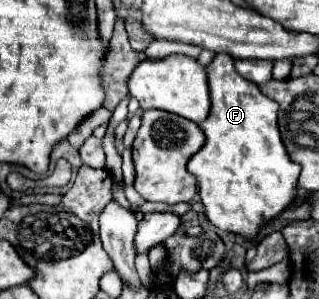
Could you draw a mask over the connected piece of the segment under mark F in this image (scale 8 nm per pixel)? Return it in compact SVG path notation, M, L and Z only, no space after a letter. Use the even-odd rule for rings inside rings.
M224 53L216 55L206 71L212 99L210 115L206 121L200 123L200 129L206 133L206 145L188 161L188 171L198 181L198 191L208 221L220 231L228 231L244 237L246 241L254 241L264 225L268 225L286 207L294 203L298 193L296 187L300 167L288 157L286 147L282 145L276 123L276 111L278 111L276 101L264 97L254 83L248 83L244 77L240 77L234 69L232 57L224 57Z

